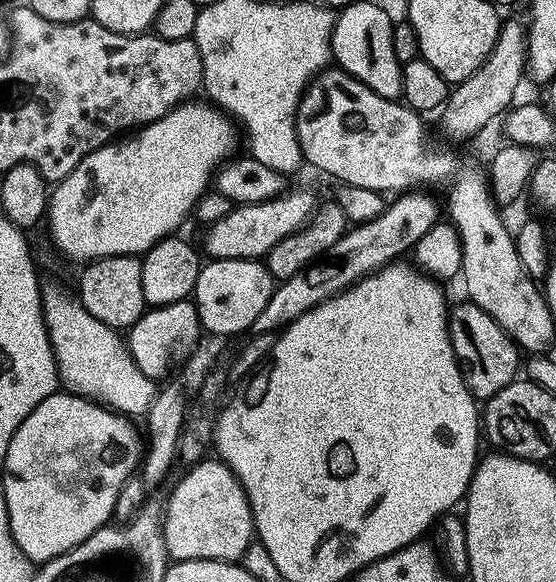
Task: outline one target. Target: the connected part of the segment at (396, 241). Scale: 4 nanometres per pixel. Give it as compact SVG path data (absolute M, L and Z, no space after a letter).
M415 189L396 196L396 200L392 200L379 217L352 226L339 241L335 241L335 245L326 252L320 266L310 266L295 277L282 280L274 288L266 308L252 323L250 332L267 334L284 328L303 312L310 311L318 304L341 294L359 280L380 271L384 266L404 256L401 254L405 251L410 252L417 245L419 237L423 237L428 229L433 228L441 217L436 201L423 192Z

